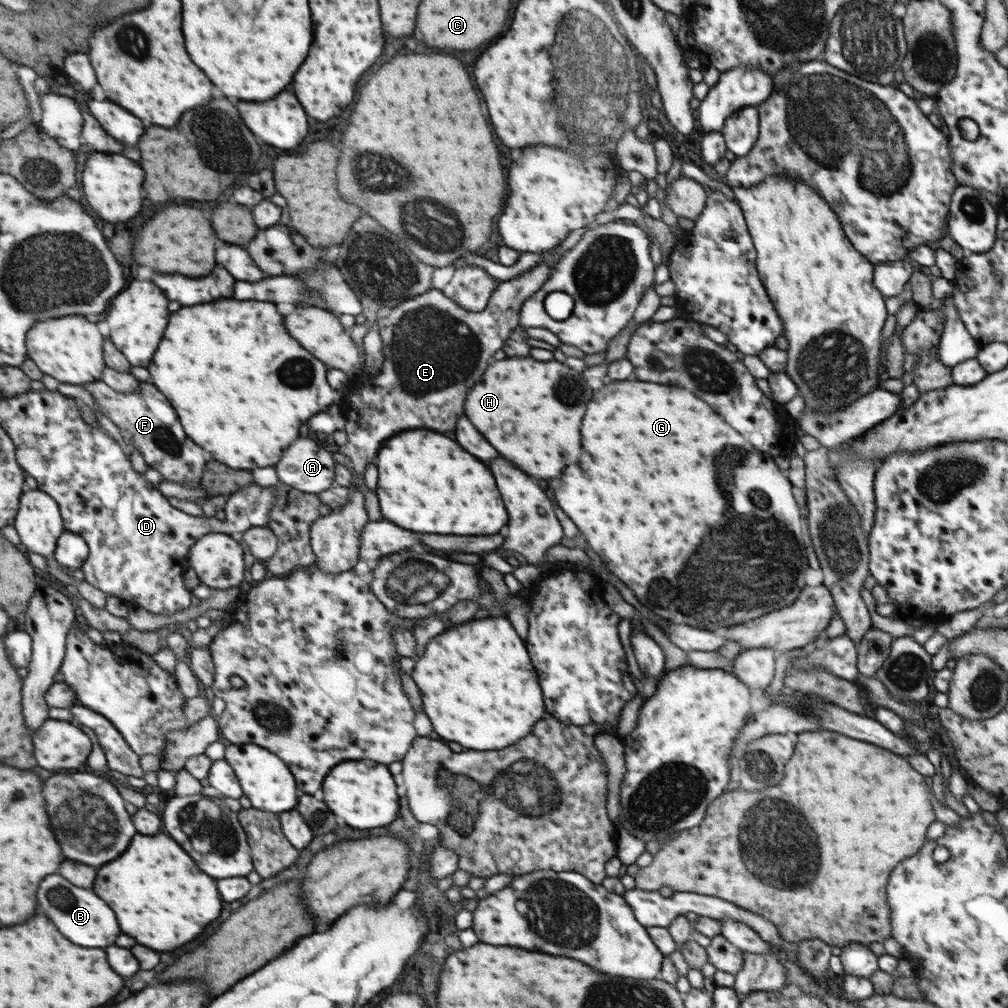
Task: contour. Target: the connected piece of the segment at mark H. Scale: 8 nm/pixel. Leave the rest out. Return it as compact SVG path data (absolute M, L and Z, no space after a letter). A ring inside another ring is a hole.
M507 358L489 364L481 376L481 382L469 390L465 398L465 416L469 416L469 420L481 428L481 432L485 432L485 440L489 440L489 444L493 444L493 448L497 448L505 460L513 460L517 468L525 468L525 472L529 472L533 478L547 480L559 476L565 466L577 462L577 456L581 452L579 424L589 398L591 388L587 388L581 374L561 362ZM505 424L511 424L511 430L505 430Z

